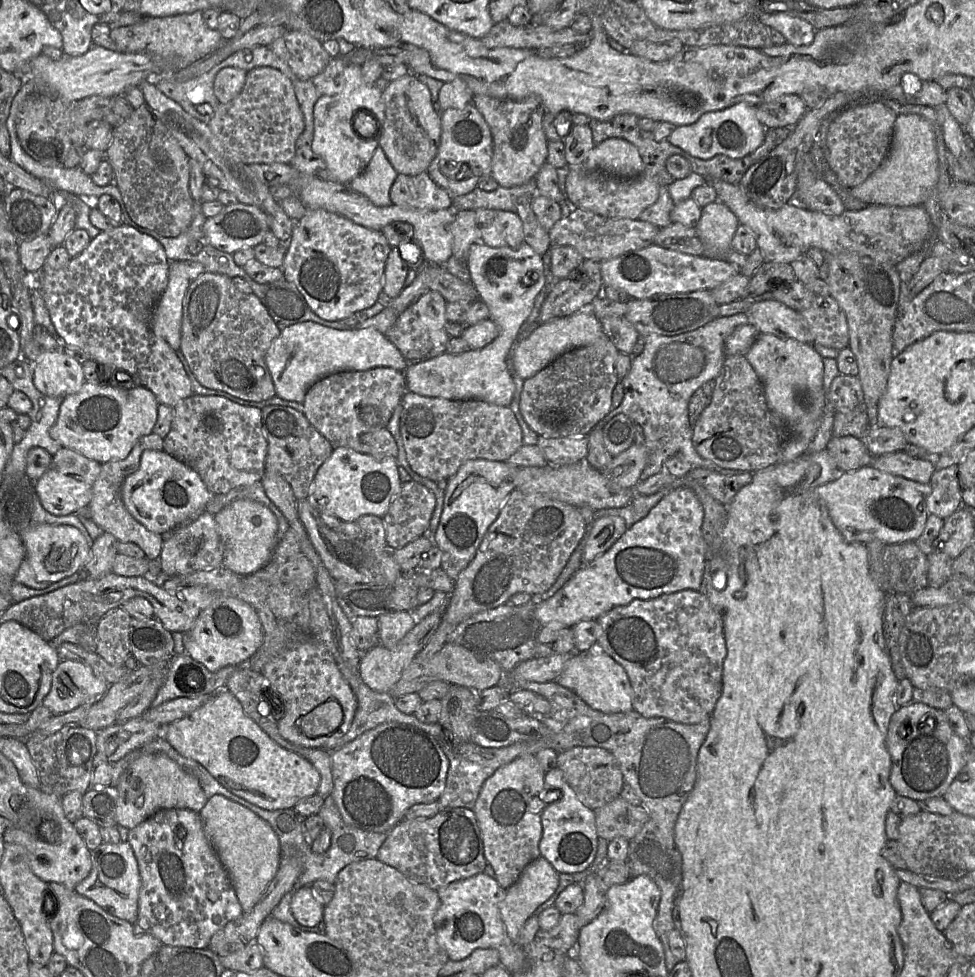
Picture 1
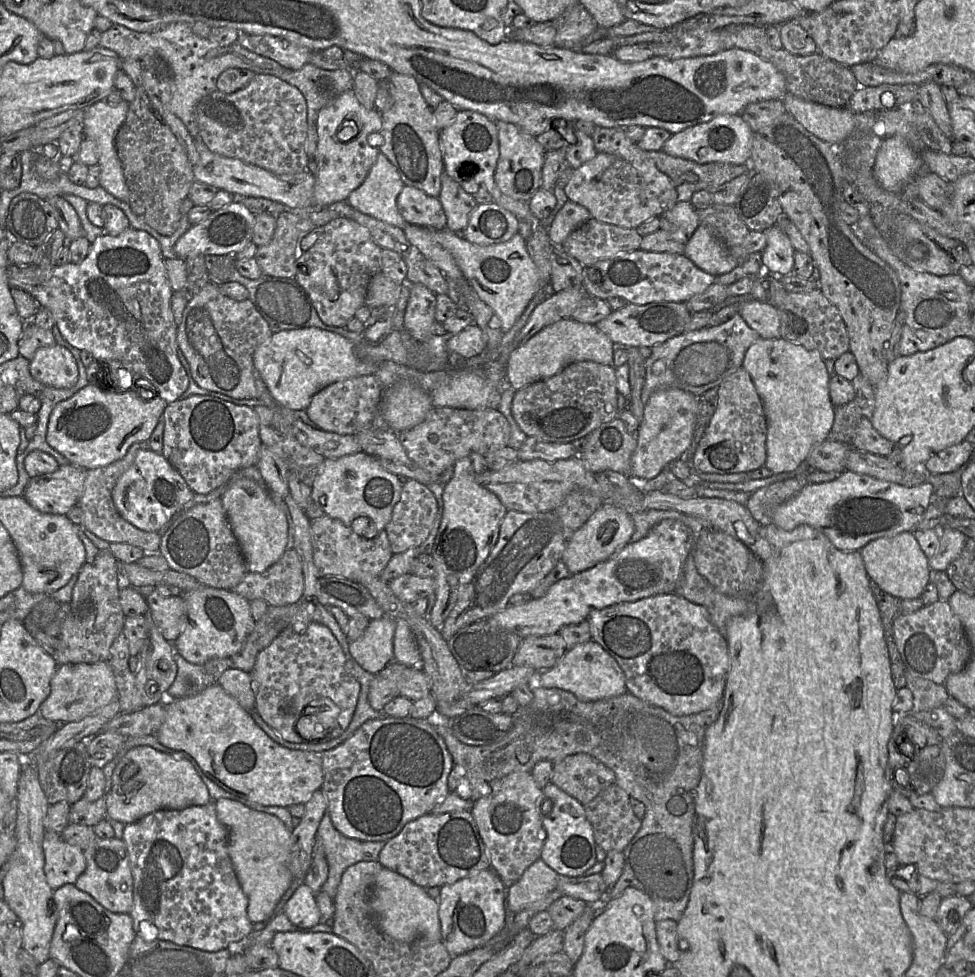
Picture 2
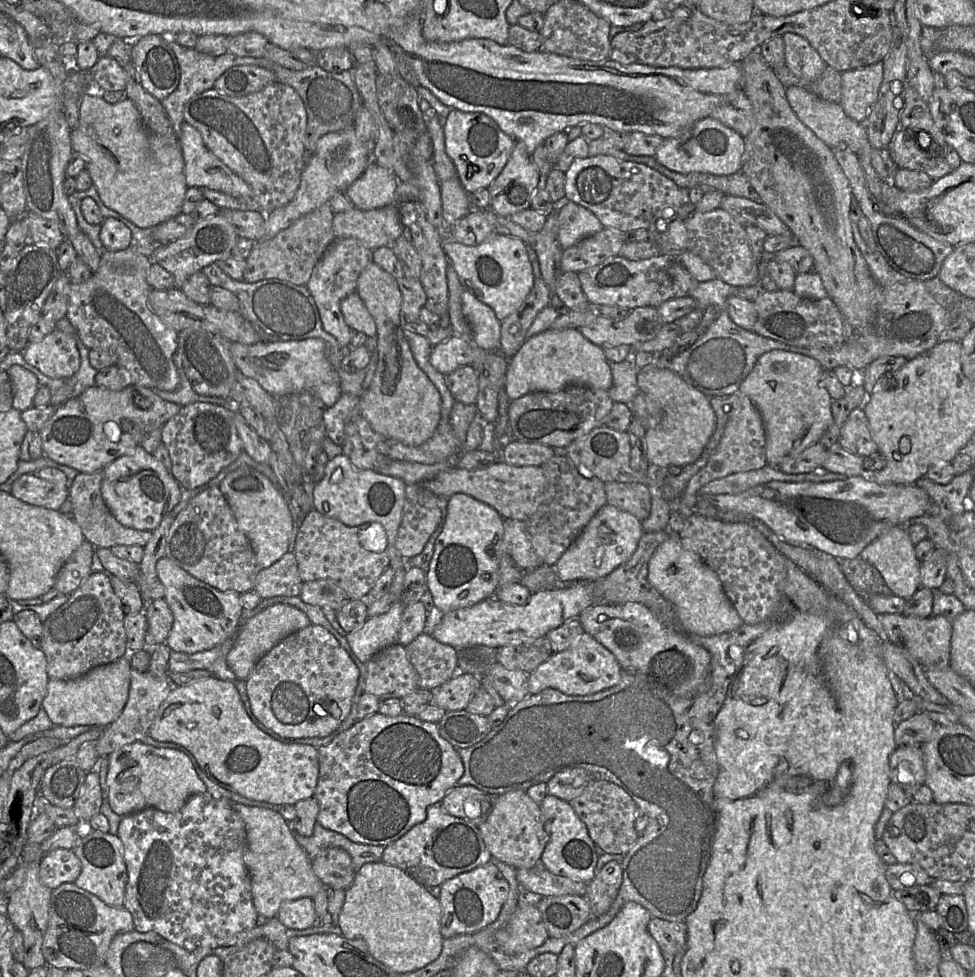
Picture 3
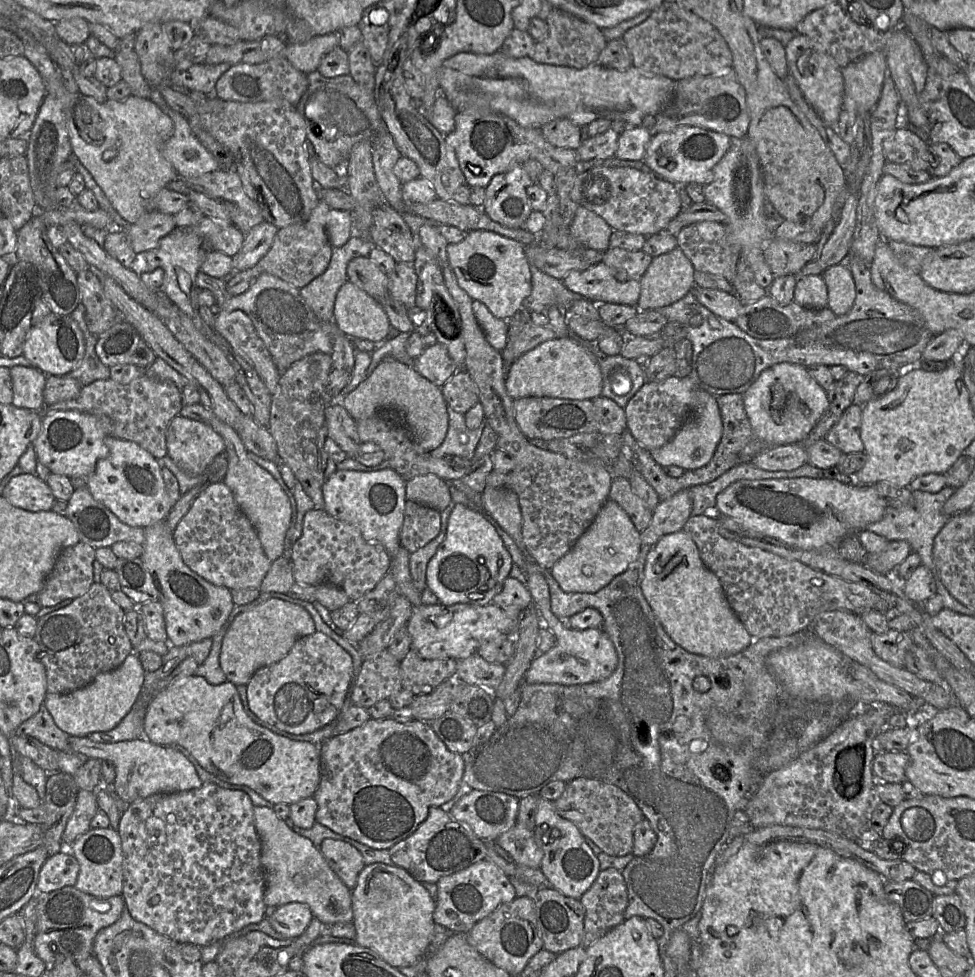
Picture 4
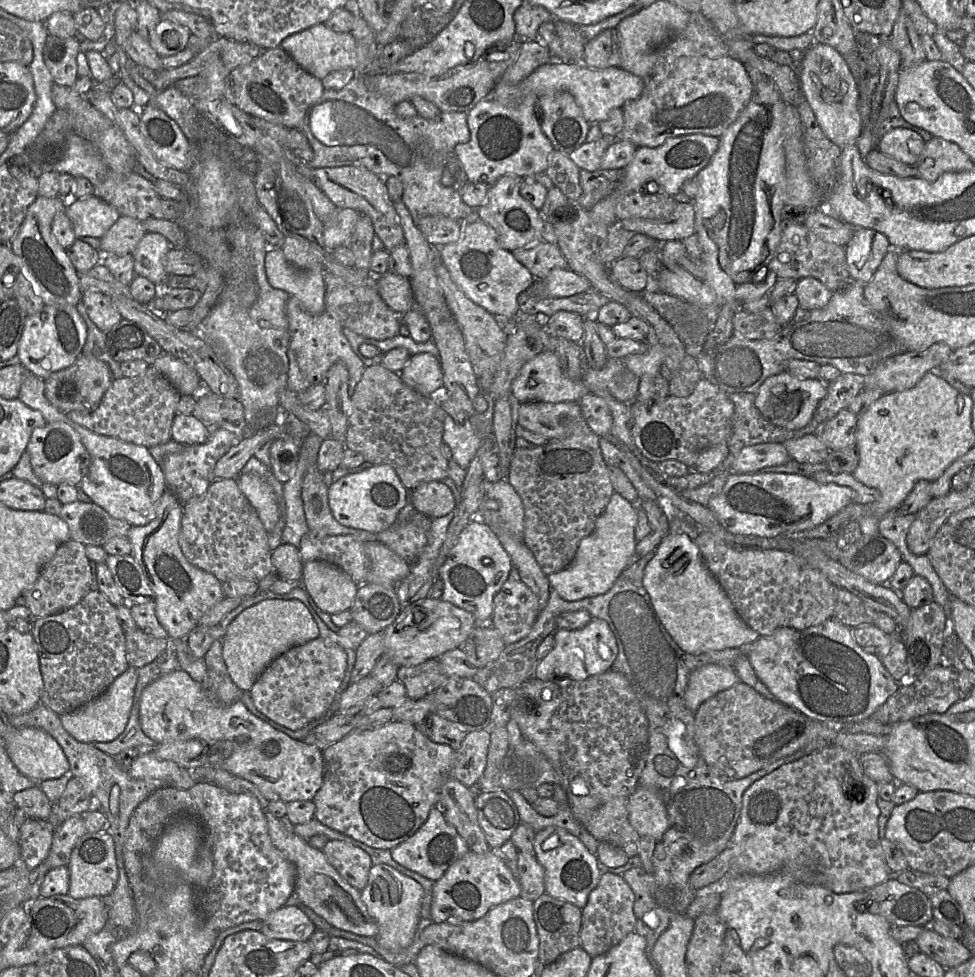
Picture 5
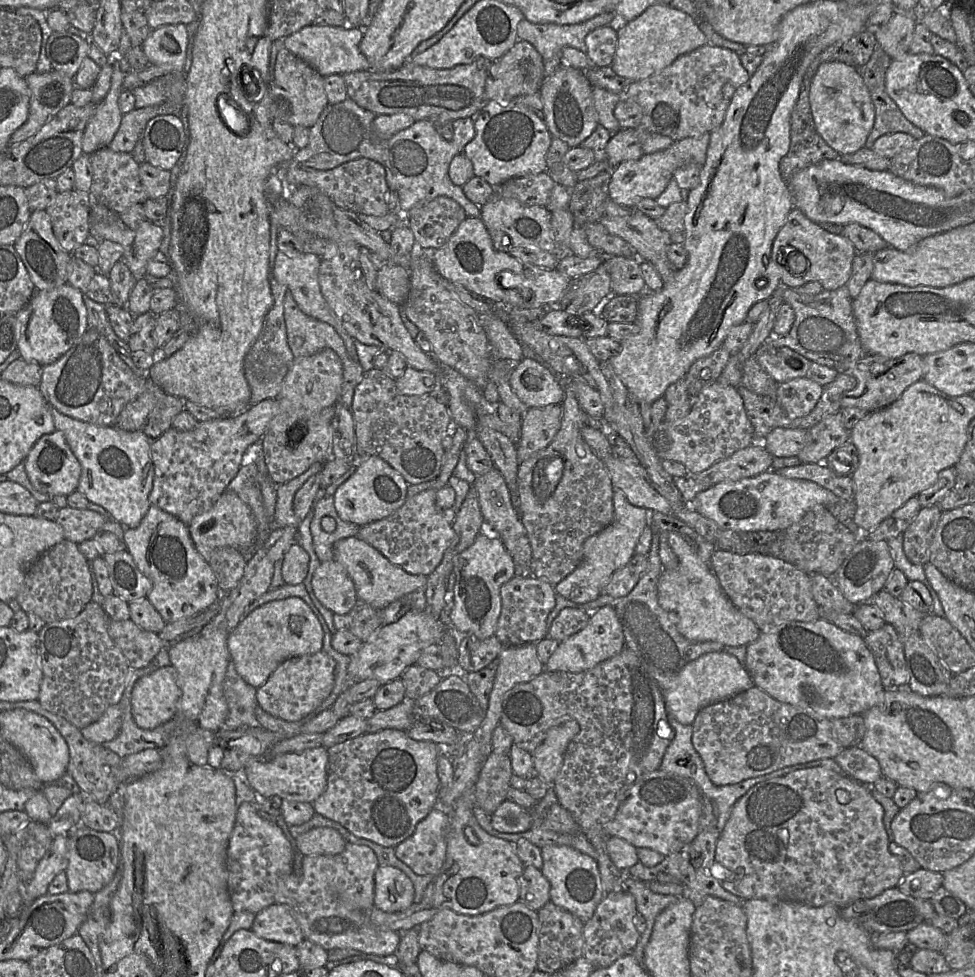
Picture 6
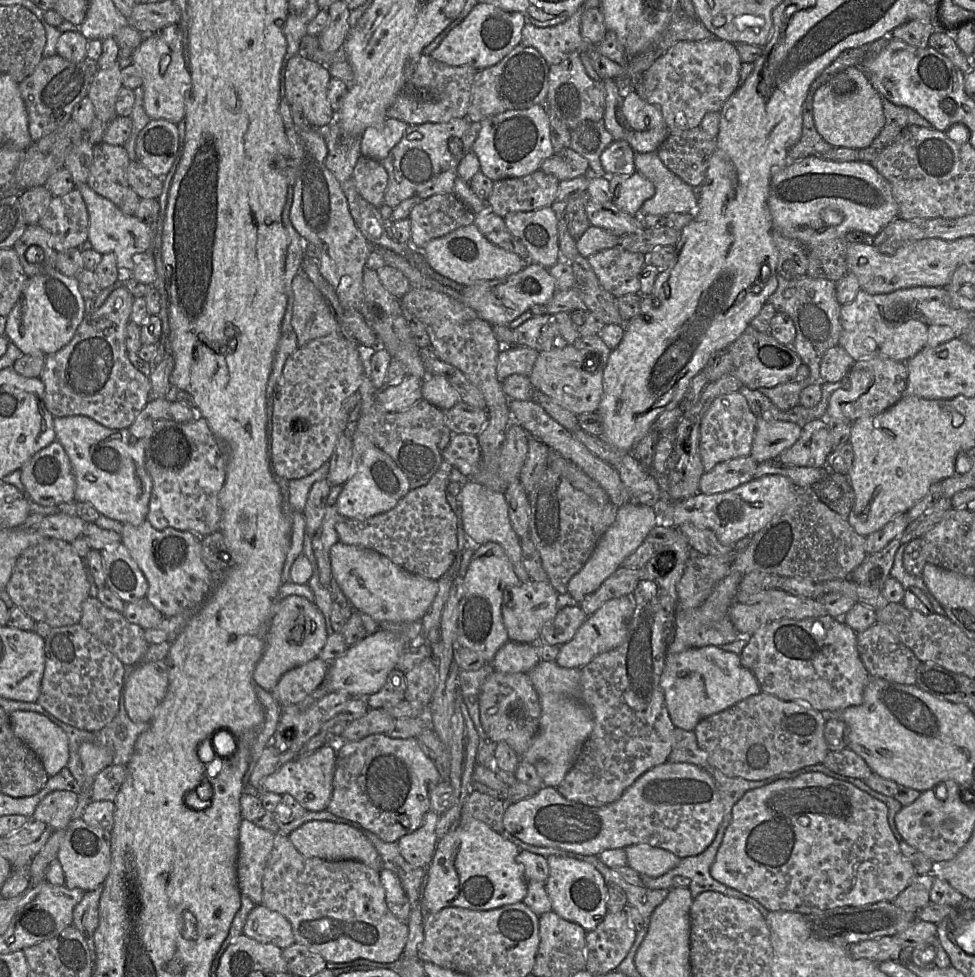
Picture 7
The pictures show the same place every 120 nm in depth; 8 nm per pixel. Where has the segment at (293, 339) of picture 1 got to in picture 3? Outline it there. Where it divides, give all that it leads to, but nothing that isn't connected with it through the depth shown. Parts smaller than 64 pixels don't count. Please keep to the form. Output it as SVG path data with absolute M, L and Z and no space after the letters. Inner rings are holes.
M320 338L259 341L251 345L231 343L229 350L238 370L256 380L274 397L307 391L316 395L326 407L330 407L342 394L338 370L329 361L326 344Z

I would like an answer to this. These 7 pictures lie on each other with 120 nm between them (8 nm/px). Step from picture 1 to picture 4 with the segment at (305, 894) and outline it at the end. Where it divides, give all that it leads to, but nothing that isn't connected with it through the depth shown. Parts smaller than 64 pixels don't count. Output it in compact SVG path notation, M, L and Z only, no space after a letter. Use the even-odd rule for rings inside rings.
M292 902L272 909L266 918L283 939L296 939L306 931L314 915L308 905Z

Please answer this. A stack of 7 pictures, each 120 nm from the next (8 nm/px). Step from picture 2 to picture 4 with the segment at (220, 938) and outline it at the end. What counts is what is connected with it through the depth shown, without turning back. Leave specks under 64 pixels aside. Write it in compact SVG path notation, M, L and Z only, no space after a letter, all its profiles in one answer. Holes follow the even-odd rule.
M204 783L200 788L179 793L159 793L131 803L123 813L118 834L122 847L123 888L122 898L133 919L163 935L181 943L191 943L205 947L226 938L250 924L259 924L267 917L264 903L264 876L260 865L260 841L255 828L254 805L243 791L221 788L212 783Z

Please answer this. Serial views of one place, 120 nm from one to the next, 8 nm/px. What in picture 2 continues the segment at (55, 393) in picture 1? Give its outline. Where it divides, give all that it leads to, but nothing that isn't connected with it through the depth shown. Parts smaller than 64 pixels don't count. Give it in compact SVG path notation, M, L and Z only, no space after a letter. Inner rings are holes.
M57 343L39 348L29 367L35 380L53 388L70 388L78 380L79 371L73 355Z

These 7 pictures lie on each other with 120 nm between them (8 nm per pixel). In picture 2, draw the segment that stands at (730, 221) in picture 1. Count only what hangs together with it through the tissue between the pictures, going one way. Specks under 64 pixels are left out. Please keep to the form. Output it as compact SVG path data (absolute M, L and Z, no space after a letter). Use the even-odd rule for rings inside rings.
M699 224L688 240L683 255L715 277L730 272L739 264L728 247L704 224Z

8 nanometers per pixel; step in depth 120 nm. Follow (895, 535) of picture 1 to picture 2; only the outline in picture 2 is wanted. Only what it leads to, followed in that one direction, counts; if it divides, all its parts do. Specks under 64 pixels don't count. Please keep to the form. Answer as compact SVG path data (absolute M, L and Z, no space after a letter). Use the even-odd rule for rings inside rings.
M844 470L830 482L805 486L772 511L771 521L786 531L800 525L811 526L822 532L837 549L860 551L875 539L918 530L917 525L932 499L933 486L929 482L905 486Z

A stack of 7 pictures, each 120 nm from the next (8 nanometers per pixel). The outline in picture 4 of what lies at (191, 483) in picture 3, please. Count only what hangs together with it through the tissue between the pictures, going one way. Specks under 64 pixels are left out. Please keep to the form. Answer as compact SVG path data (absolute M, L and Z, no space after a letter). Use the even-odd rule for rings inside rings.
M177 415L166 430L167 456L185 473L200 475L225 451L222 437L210 426Z

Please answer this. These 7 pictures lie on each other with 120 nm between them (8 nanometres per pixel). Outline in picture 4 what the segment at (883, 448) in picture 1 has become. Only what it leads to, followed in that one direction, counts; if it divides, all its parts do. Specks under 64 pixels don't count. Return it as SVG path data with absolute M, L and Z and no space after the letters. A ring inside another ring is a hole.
M852 404L848 407L840 420L829 430L824 438L844 454L864 451L864 444L860 435L862 407L857 404Z

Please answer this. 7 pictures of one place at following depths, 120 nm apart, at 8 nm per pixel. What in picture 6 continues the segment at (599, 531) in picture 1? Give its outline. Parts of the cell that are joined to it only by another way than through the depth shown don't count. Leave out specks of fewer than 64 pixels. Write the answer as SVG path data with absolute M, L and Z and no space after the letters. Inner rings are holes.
M614 488L613 505L613 522L584 542L583 558L579 566L554 586L556 593L572 602L584 604L601 595L611 576L634 556L638 539L643 529L650 523L650 511L632 505L620 489Z

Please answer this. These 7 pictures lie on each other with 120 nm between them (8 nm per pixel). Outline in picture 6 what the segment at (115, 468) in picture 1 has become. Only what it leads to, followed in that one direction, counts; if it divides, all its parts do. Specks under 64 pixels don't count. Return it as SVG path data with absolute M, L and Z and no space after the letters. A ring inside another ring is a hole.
M67 506L59 510L55 521L63 528L66 540L80 544L93 539L107 519L89 509L74 509Z

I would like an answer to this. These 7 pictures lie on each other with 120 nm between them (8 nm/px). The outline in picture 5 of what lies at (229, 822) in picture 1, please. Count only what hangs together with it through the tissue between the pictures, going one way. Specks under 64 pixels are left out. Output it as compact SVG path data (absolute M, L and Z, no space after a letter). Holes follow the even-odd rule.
M264 811L273 845L294 865L296 881L294 897L301 907L311 909L333 927L365 937L376 937L377 922L369 915L361 899L361 891L347 883L329 863L322 850L312 847L294 832L289 832L278 818Z

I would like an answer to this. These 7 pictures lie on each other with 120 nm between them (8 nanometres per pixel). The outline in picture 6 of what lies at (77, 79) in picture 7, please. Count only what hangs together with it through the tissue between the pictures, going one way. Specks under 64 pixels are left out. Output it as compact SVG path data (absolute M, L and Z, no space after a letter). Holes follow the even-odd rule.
M57 71L33 72L25 77L30 89L30 109L27 121L10 137L9 146L34 136L62 108L71 103L74 78Z

